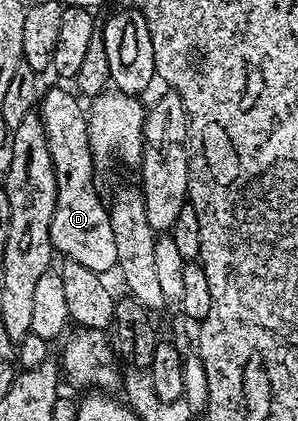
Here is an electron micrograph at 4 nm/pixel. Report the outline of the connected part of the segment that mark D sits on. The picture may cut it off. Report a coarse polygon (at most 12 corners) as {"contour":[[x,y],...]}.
{"contour":[[46,88],[41,122],[55,163],[51,243],[64,260],[117,269],[97,194],[87,109]]}

